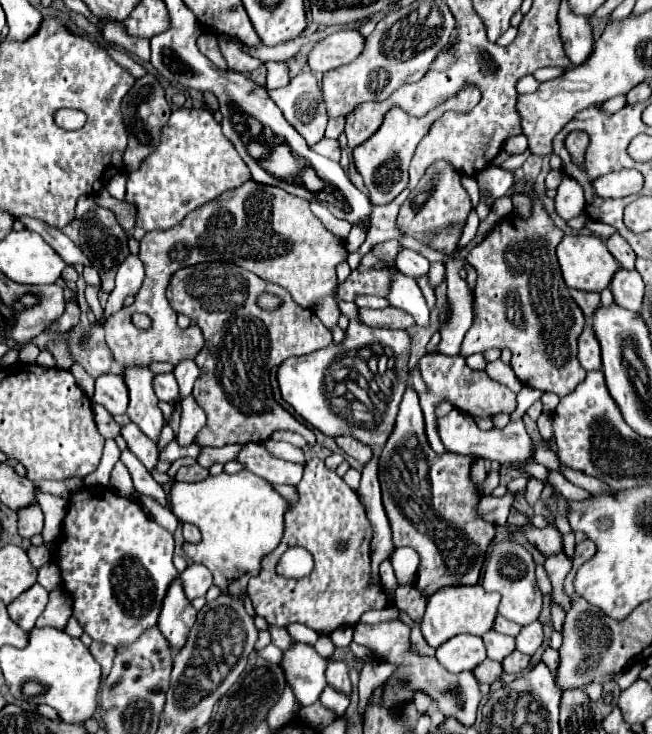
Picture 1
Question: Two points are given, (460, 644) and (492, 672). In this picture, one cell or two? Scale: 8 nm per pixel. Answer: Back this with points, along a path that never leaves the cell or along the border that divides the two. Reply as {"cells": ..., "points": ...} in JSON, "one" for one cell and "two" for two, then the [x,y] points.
{"cells":"two","points":[[473,672],[477,665],[480,665],[483,661],[485,661],[485,659],[488,658]]}

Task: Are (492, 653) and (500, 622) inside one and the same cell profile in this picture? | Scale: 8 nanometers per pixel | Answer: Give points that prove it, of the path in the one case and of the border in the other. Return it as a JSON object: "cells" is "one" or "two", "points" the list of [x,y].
{"cells":"two","points":[[493,629],[497,633],[502,633],[503,635],[510,635],[511,637],[515,638]]}

